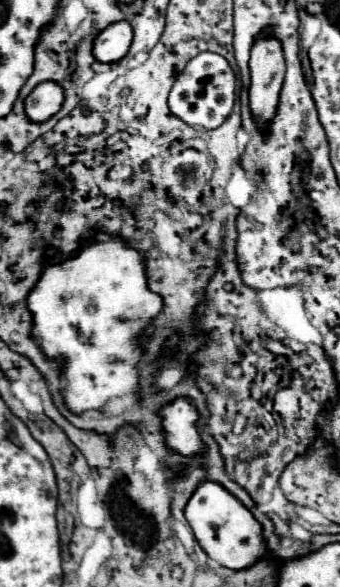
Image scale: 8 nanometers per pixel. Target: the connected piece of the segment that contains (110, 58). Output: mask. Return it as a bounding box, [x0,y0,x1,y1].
[92,21,132,63]

